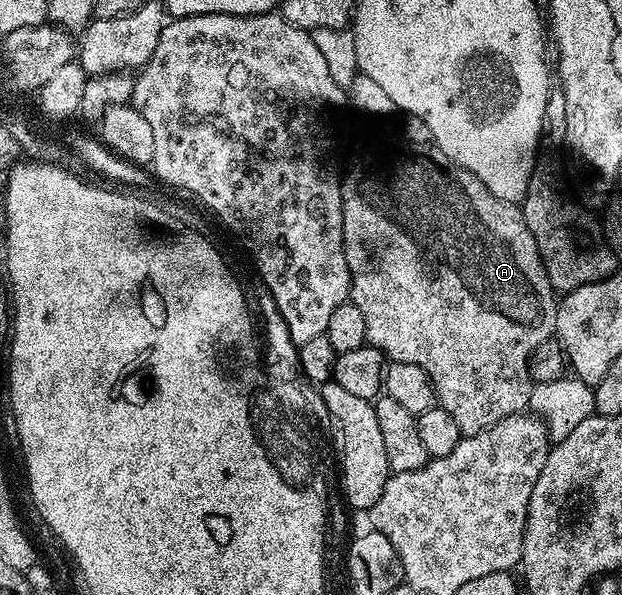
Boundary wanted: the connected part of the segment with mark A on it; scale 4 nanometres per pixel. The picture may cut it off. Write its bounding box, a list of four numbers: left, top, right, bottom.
[341,75,559,437]

